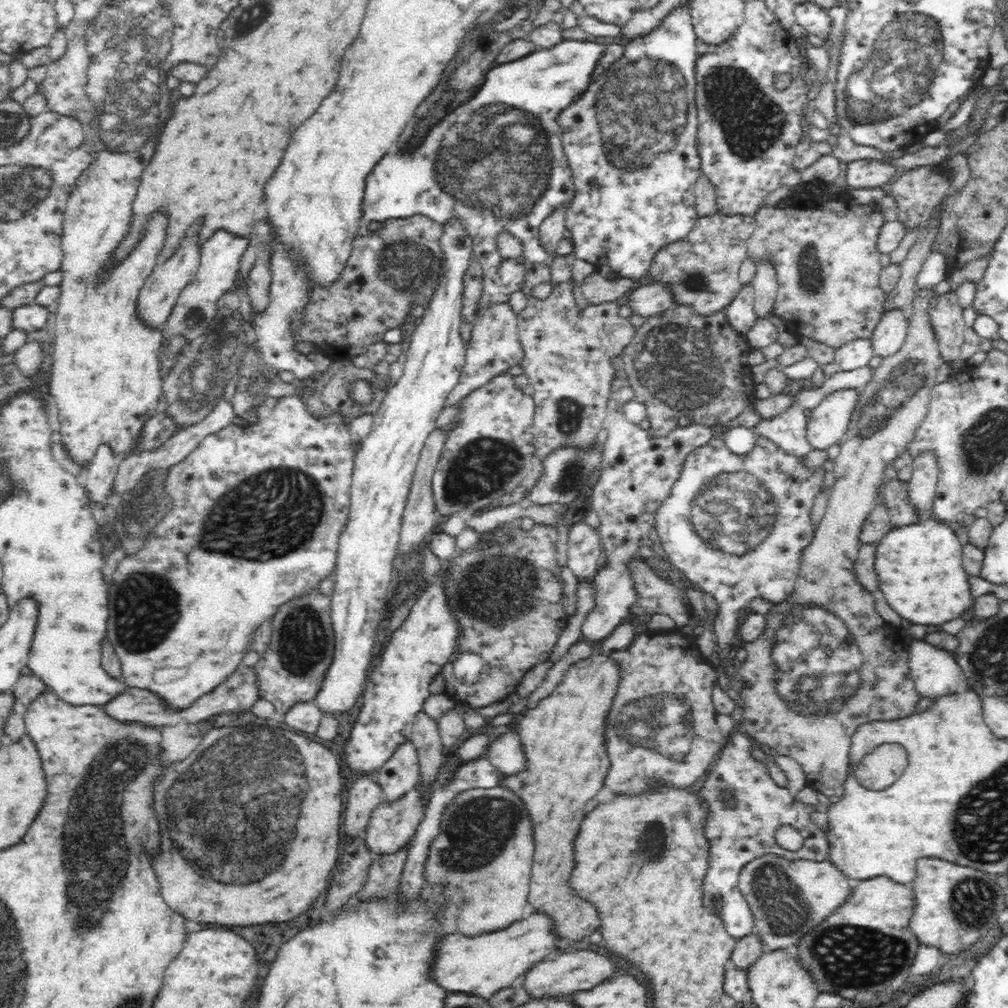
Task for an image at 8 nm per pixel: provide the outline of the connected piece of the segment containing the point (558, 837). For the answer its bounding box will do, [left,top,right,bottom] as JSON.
[501,651,622,938]

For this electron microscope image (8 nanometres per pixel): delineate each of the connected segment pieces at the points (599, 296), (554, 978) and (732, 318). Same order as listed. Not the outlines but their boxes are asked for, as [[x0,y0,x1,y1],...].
[[579,270,636,305],[520,948,618,996],[725,284,758,337]]

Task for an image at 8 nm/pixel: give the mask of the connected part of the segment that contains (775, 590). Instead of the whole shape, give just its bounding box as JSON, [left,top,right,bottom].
[654,437,827,658]

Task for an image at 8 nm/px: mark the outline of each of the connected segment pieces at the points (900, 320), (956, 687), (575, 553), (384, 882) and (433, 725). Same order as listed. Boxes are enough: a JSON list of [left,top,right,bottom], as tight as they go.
[[871,307,909,357],[904,630,968,701],[567,521,604,580],[355,848,405,898],[412,711,443,785]]

